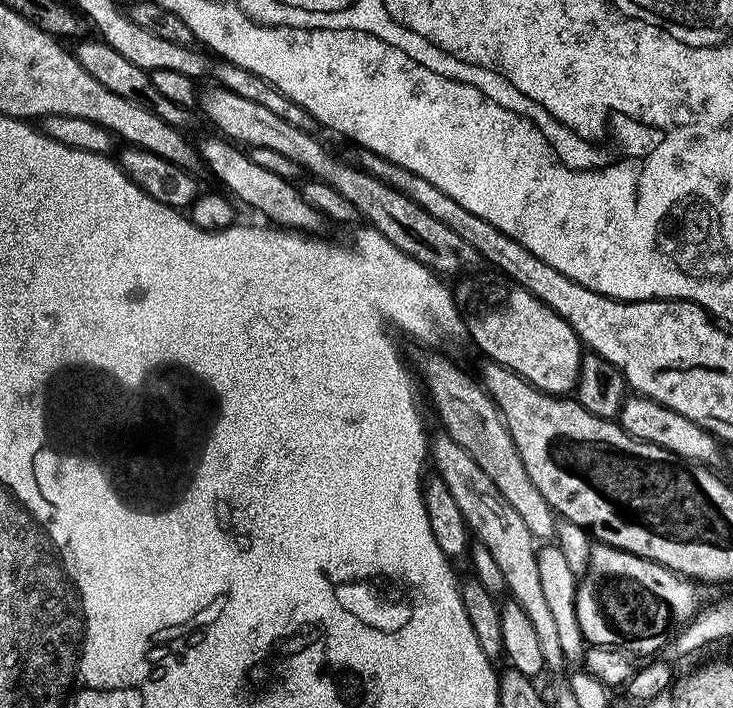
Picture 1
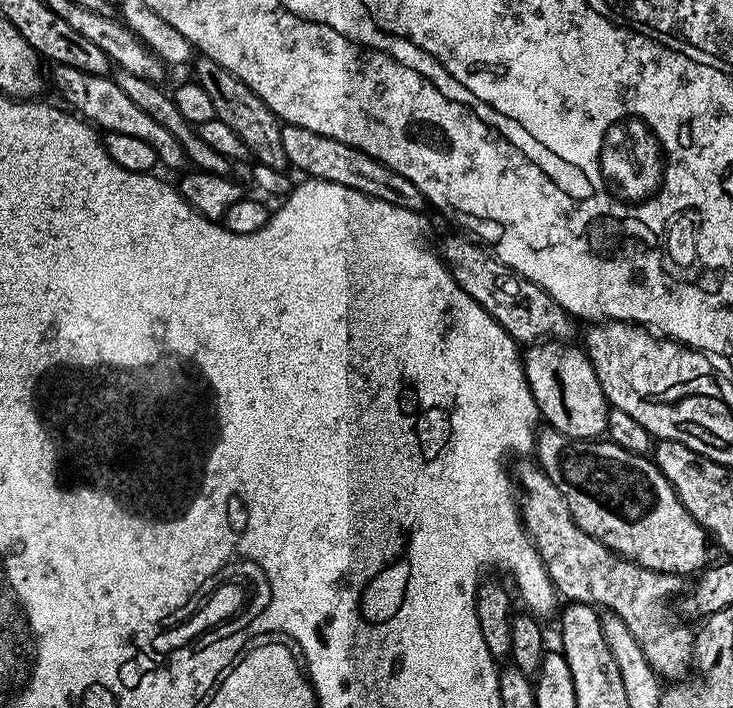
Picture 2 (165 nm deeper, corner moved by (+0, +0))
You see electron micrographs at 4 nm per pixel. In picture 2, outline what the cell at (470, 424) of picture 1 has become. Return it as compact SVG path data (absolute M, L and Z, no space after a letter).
M528 458L521 460L524 461L510 472L518 489L514 499L520 523L532 539L557 593L565 601L591 604L617 616L636 639L657 676L668 682L687 677L684 675L688 668L690 672L694 660L694 632L676 620L675 614L668 609L668 599L679 590L681 577L670 572L651 572L611 552L598 542L598 538L590 538L590 534L574 522L570 506L566 506L566 498L562 498L562 490L550 482L539 463L528 461Z

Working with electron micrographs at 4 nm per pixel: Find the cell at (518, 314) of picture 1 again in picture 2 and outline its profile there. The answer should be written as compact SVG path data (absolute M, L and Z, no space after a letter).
M546 340L527 345L523 349L524 373L534 394L543 423L558 430L571 440L595 440L603 437L608 430L608 399L604 397L598 374L588 361L583 347L572 342Z

